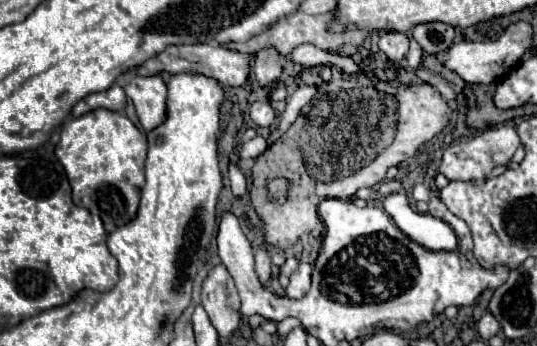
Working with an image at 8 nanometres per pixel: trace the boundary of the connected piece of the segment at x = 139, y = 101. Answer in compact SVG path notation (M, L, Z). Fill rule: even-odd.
M123 74L125 80L129 80L129 86L125 88L125 94L133 100L137 116L143 124L143 128L149 132L165 122L167 116L167 84L161 76L129 76Z

